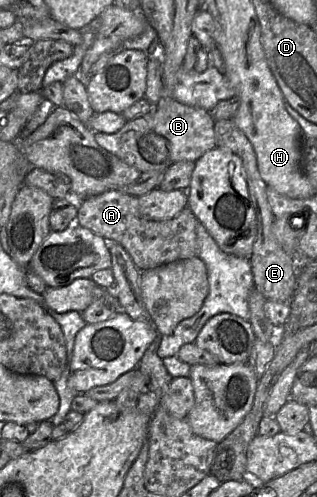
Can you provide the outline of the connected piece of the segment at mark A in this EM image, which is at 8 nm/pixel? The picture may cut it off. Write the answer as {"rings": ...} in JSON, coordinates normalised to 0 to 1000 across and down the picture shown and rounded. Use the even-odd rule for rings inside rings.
{"rings":[[[344,382],[259,400],[240,449],[297,469],[375,487],[442,545],[625,513],[621,439],[590,414],[530,443],[473,443],[448,435],[435,396],[385,382]]]}

